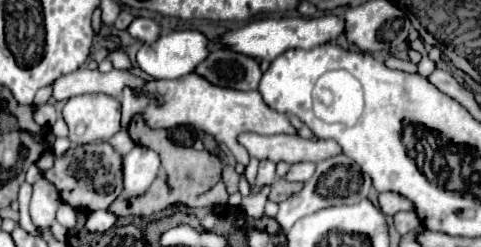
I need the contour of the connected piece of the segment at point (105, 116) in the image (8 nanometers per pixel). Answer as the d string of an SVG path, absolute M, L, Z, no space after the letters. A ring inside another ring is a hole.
M105 93L79 95L65 103L63 119L69 127L69 141L73 145L107 141L121 127L121 105L115 97L107 97Z

